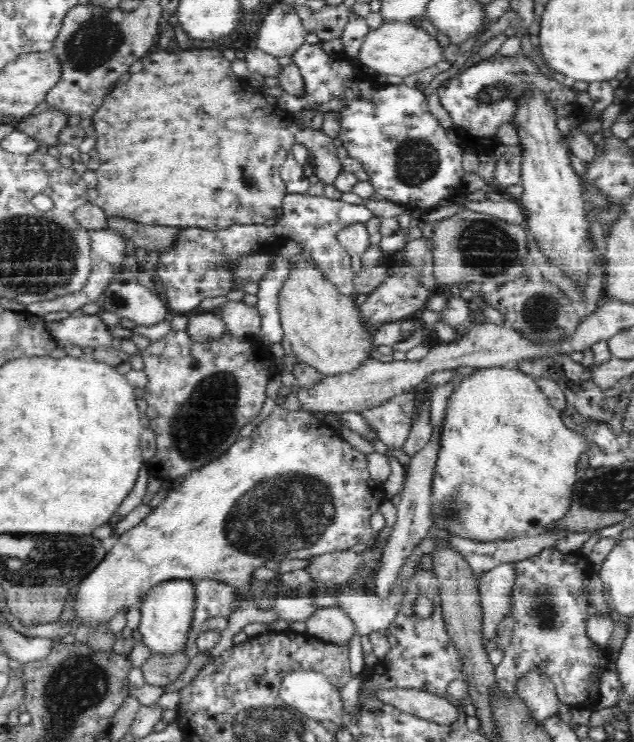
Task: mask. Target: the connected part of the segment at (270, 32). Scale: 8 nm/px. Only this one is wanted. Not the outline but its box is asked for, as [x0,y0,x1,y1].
[256,4,306,56]

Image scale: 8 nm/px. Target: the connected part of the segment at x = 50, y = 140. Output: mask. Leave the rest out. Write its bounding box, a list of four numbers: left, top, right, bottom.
[14,110,69,146]

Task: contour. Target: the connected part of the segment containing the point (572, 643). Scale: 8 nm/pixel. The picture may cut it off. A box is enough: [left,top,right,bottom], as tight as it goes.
[495,547,604,704]

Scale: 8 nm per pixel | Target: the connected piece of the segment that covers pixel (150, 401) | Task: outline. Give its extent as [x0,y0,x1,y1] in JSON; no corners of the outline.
[140,329,278,482]

